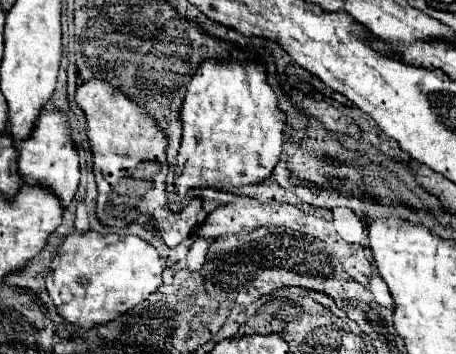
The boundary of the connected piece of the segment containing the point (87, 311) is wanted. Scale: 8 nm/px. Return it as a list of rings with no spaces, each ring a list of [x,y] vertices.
[[[71,232],[57,256],[53,258],[47,280],[47,294],[51,296],[61,318],[89,330],[99,324],[107,324],[139,306],[163,284],[163,264],[153,246],[143,242],[139,236],[127,236],[125,240],[111,242],[109,236],[97,232]]]

